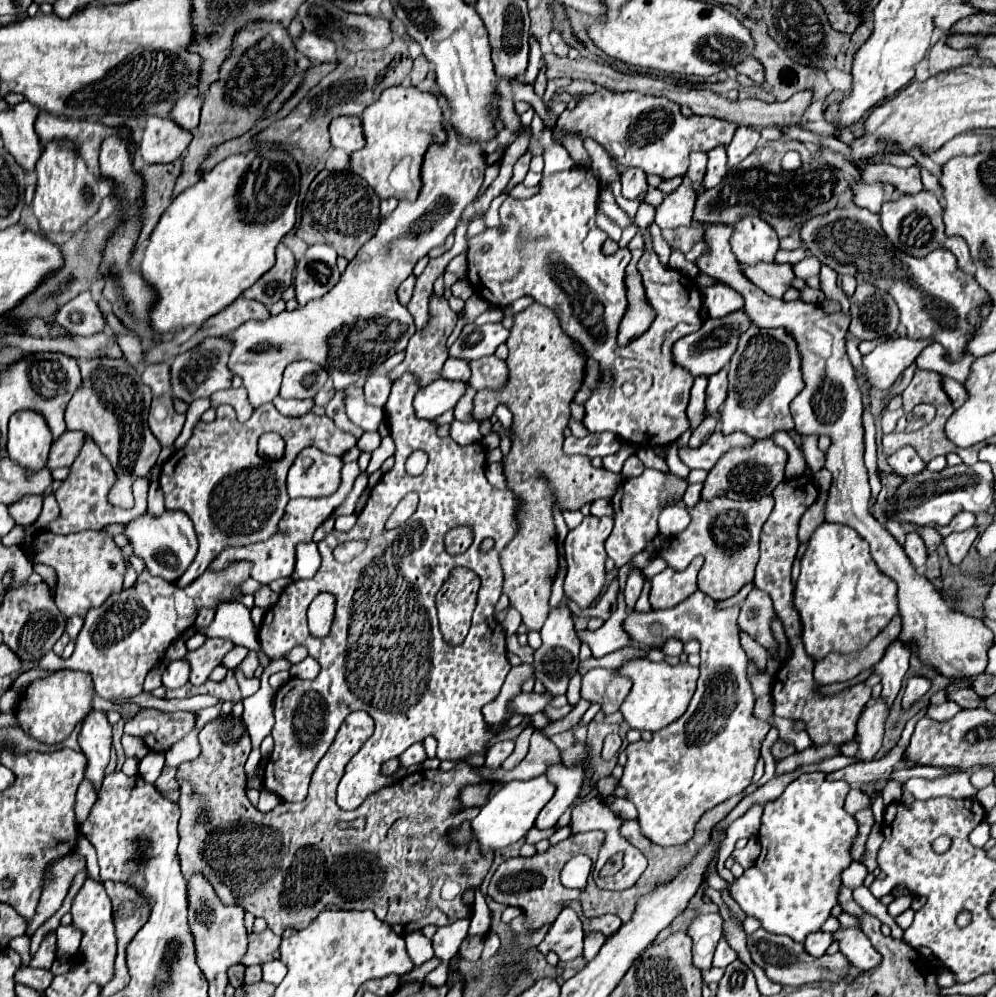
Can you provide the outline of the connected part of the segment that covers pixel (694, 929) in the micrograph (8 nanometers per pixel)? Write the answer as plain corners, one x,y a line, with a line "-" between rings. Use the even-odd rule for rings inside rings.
720,914
698,916
694,924
688,928
688,934
694,940
692,948
694,966
698,966
700,970
710,970
716,942
722,936
722,916

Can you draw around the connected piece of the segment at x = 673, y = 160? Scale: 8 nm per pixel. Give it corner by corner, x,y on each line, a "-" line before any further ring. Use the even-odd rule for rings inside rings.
598,88
590,98
580,100
574,110
564,110
558,116
554,130
556,140
564,130
574,130
582,138
592,136
606,152
616,158
622,166
642,168
646,174
658,174
662,178
684,176
688,168
688,154
692,150
708,152
718,144
728,144
736,132
738,124
714,118
714,116
692,116
686,118
680,112
680,106
662,96
644,96
638,92
612,92

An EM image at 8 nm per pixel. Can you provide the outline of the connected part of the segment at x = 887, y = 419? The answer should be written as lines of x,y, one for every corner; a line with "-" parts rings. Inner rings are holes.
900,408
900,410
894,410
894,412
890,412
890,410
884,410
882,412
882,430
888,434
888,432
892,432
894,428
896,428
896,422
898,422
898,418
904,414
904,410

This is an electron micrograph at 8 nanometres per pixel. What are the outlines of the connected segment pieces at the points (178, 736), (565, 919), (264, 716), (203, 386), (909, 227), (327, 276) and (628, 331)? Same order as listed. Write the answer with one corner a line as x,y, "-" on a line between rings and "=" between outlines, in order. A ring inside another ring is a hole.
154,708
140,710
134,718
126,720
124,732
138,736
154,752
166,752
180,742
196,726
194,712
160,712
=
564,908
560,912
538,950
542,954
554,950
562,962
582,956
582,934
576,934
576,914
572,908
=
286,659
272,660
261,675
260,690
254,696
244,698
244,723
250,735
252,748
260,746
262,740
270,734
274,723
274,692
268,684
269,677
281,670
289,670
292,664
=
208,336
198,346
190,348
184,354
178,354
172,362
172,394
186,404
196,398
210,398
218,390
226,390
232,386
234,372
228,368
228,358
234,344
228,338
=
920,190
918,194
902,194
902,192
896,192
890,202
884,202
882,204
882,212
880,212
882,228
884,228
888,240
894,246
898,246
906,254
914,254
918,258
926,256
930,250
936,250
940,246
942,248
950,248
954,252
954,256
958,258
958,266
966,274
972,274
974,272
974,266
972,266
972,260
970,260
968,244
960,236
948,236
946,234
946,226
944,226
944,218
942,216
944,216
944,206
928,190
=
324,244
310,246
306,256
298,260
296,272
296,300
304,306
310,300
322,298
340,280
336,268
336,250
=
632,250
632,262
628,264
628,274
626,274
626,286
628,286
628,312
620,324
618,332
618,344
626,346
630,340
640,336
644,330
648,330
654,310
648,306
644,298
644,288
640,274
636,270
636,262
642,256
642,250

